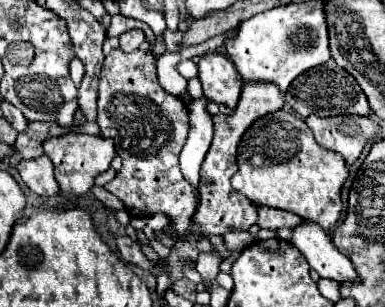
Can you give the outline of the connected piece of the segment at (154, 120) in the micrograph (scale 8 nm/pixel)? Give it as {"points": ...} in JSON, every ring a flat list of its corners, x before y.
{"points":[[115,48,111,50,109,56,105,56,105,62,99,74,97,124,99,124,101,136,115,140,115,150,123,160,123,168,115,174,111,182,105,184,105,190,117,196,133,216,151,216,151,214,163,212,169,216,169,224,175,228,175,232,185,234,189,230,191,216,197,210,197,198,193,194,193,188,187,184,187,180,179,170,179,152,189,132,189,112,181,98,165,92,159,86,155,58,151,52,143,52,143,50,123,52,121,48]]}

